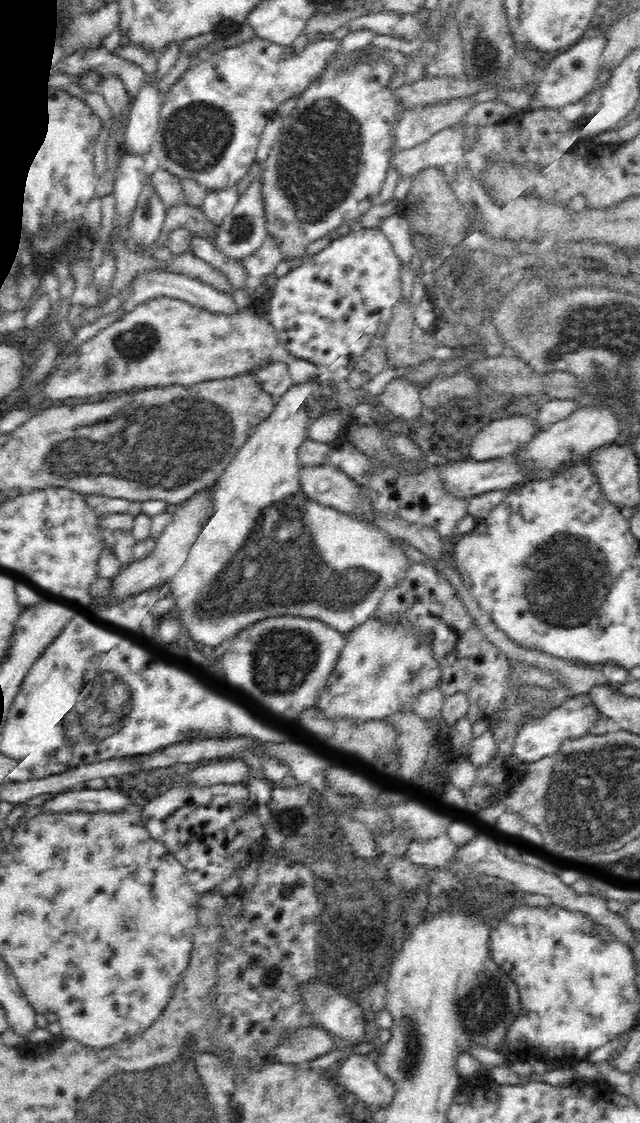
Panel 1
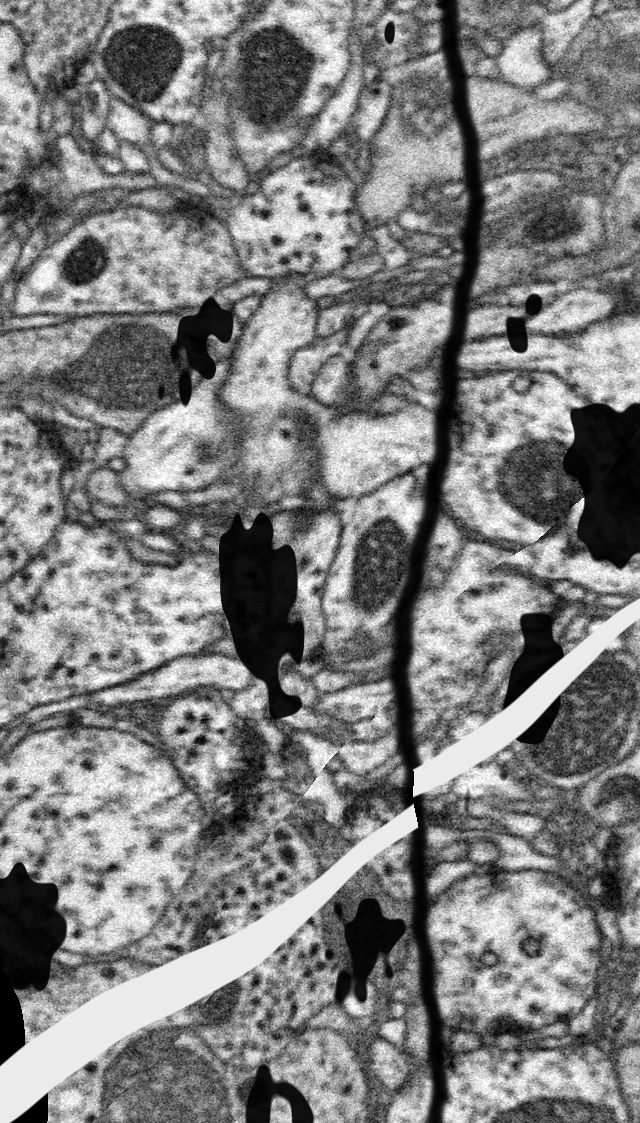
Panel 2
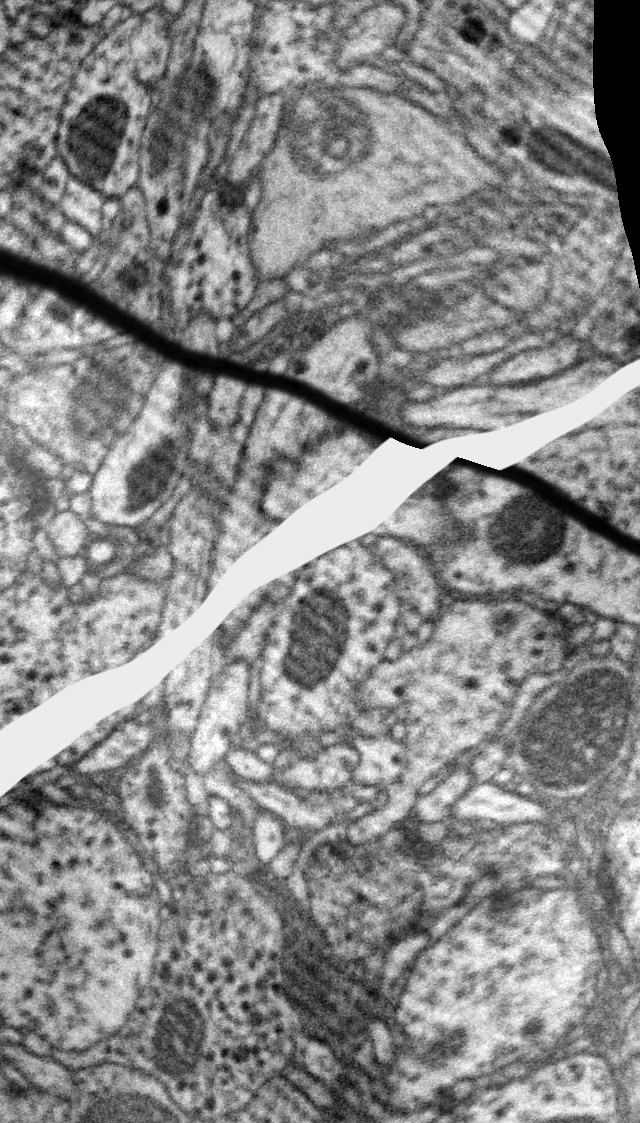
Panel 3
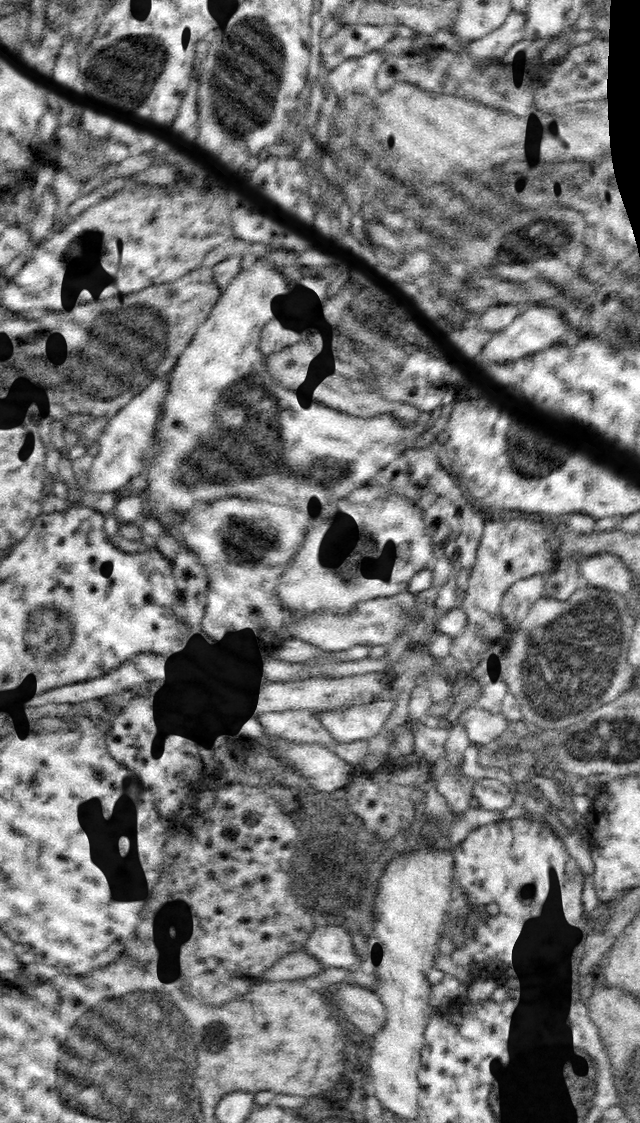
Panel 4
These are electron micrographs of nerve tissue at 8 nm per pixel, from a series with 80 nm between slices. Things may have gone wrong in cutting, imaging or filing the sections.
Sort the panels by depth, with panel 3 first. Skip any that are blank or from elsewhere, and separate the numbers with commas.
3, 2, 4, 1

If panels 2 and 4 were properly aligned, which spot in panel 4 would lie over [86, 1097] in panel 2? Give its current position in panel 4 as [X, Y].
[45, 1073]

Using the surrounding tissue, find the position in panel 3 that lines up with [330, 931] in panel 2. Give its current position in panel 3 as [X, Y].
[286, 982]

